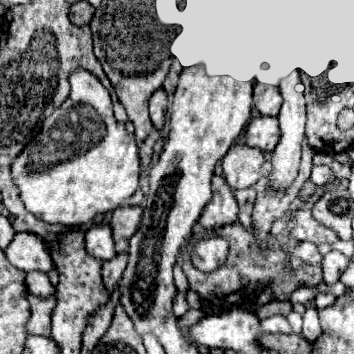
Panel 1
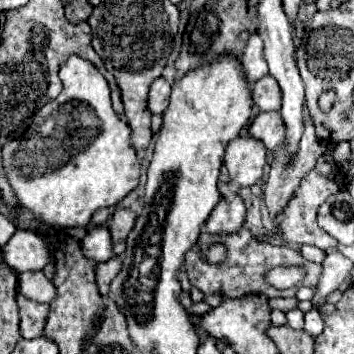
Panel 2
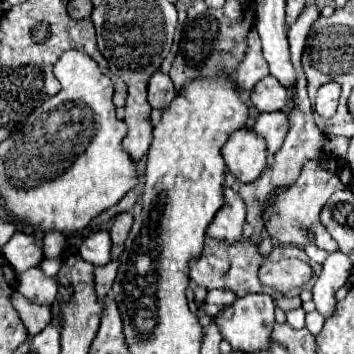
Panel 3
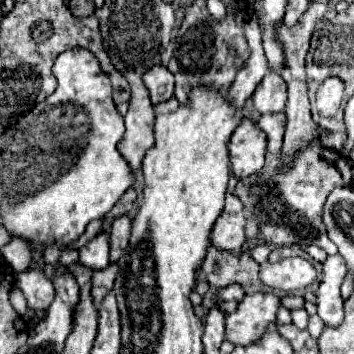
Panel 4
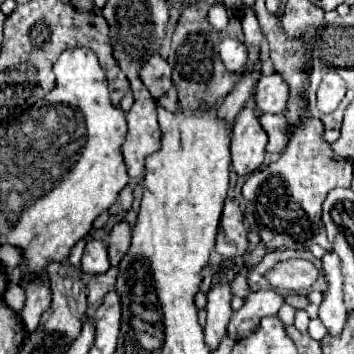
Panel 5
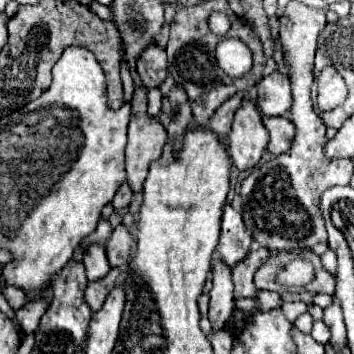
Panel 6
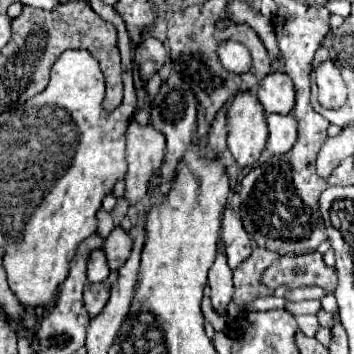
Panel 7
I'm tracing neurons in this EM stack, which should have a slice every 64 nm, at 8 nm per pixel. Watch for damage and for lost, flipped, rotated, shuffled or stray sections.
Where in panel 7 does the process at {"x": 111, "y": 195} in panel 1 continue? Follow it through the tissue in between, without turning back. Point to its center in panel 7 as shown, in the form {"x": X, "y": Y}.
{"x": 48, "y": 164}

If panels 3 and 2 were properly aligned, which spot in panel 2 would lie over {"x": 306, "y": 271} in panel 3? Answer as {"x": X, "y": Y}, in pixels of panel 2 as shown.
{"x": 306, "y": 271}

